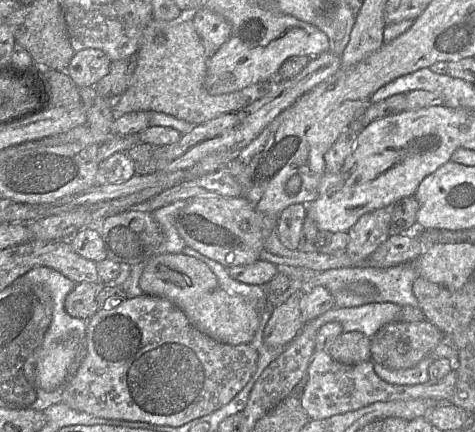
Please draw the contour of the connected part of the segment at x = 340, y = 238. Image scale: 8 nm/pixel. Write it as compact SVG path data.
M307 216L303 223L298 250L306 253L331 254L346 250L348 241L348 232L323 230Z

